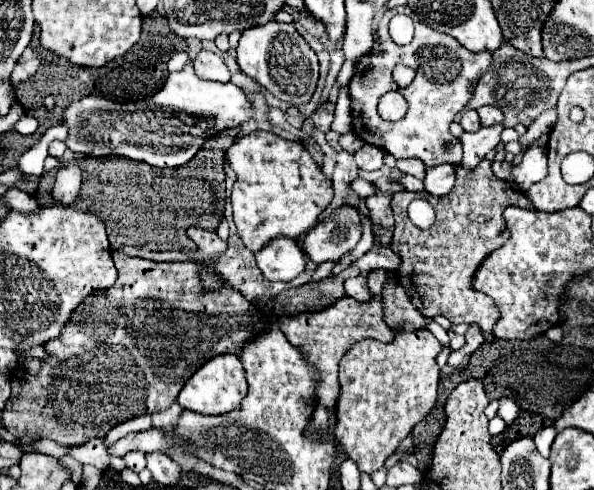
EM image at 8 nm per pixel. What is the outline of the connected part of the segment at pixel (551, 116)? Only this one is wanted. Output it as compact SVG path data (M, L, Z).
M548 108L548 110L544 110L544 112L542 112L542 114L528 126L526 134L520 136L518 142L520 142L522 153L526 151L530 142L538 140L542 134L548 134L548 132L554 128L556 120L558 120L558 112L556 112L556 108Z

